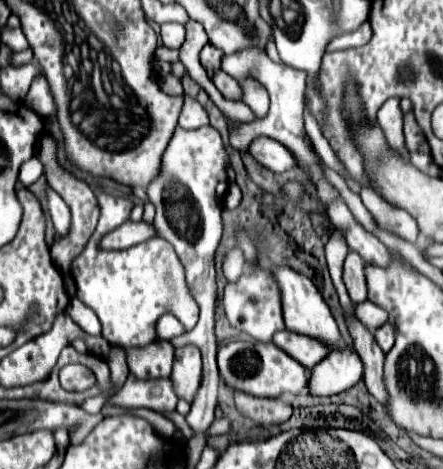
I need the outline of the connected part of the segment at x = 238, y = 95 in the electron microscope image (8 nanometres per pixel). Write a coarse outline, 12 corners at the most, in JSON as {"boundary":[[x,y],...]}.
{"boundary":[[226,72],[214,76],[216,88],[226,100],[242,100],[238,80]]}

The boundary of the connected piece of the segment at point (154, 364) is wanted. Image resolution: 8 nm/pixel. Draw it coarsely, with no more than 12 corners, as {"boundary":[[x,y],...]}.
{"boundary":[[156,340],[126,354],[136,378],[170,378],[174,346]]}

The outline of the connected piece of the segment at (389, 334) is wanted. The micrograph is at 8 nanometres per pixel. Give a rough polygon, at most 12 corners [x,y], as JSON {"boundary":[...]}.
{"boundary":[[384,324],[376,330],[374,338],[382,352],[394,344],[394,326]]}

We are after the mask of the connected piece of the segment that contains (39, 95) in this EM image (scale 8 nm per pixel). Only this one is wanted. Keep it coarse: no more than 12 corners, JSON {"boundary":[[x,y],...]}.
{"boundary":[[44,76],[34,80],[24,104],[42,116],[54,114]]}

